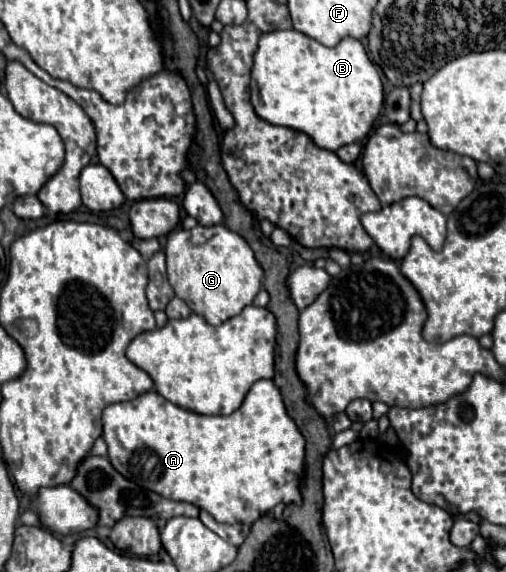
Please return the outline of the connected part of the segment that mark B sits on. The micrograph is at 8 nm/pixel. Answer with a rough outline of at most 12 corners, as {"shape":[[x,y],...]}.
{"shape":[[295,29],[253,55],[255,113],[337,151],[365,139],[383,83],[361,41]]}

